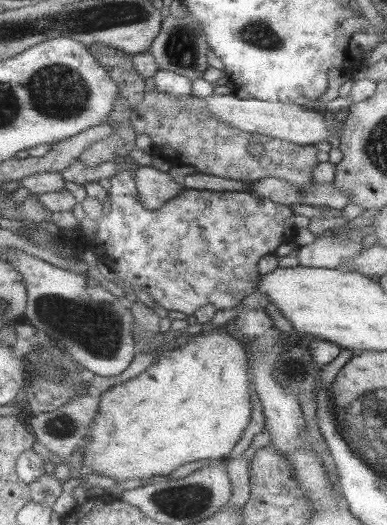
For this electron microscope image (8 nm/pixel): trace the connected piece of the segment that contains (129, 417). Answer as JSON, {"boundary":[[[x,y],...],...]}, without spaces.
{"boundary":[[[210,326],[198,332],[198,334],[185,343],[182,347],[168,351],[166,354],[155,359],[154,362],[142,372],[139,376],[132,378],[123,384],[116,384],[107,392],[102,393],[100,415],[95,420],[91,428],[90,436],[92,441],[85,447],[85,460],[83,465],[86,473],[96,473],[100,476],[107,476],[112,480],[118,482],[130,480],[144,480],[146,478],[154,478],[156,476],[171,476],[174,471],[178,471],[182,465],[192,463],[192,461],[200,461],[202,459],[210,461],[222,461],[223,459],[230,458],[234,453],[234,449],[238,447],[238,443],[244,439],[248,427],[252,425],[254,419],[254,404],[251,394],[252,377],[250,375],[251,355],[246,351],[246,345],[234,337],[231,328],[225,326]]]}

